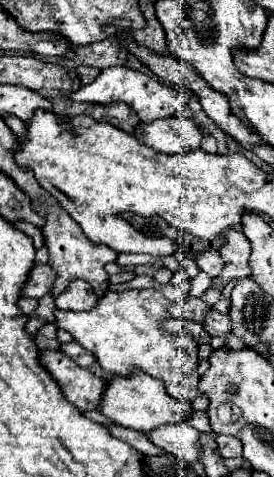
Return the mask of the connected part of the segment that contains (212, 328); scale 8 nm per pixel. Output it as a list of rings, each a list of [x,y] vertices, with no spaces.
[[[209,310],[207,318],[203,320],[203,328],[211,336],[223,336],[223,334],[229,332],[229,316],[227,314],[219,314],[215,310]]]

